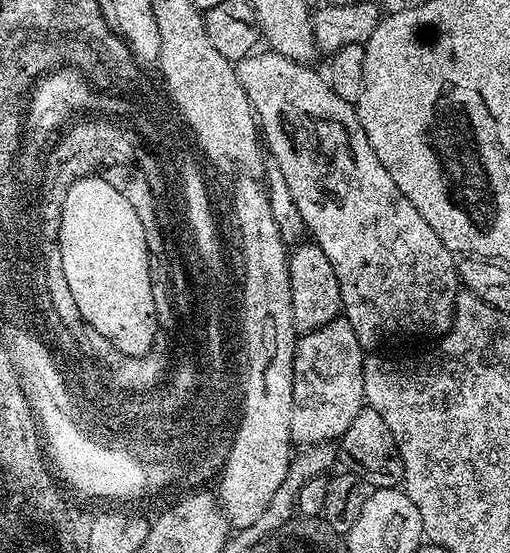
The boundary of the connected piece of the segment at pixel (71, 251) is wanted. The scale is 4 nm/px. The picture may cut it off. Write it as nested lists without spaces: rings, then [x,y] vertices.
[[[101,175],[78,176],[74,184],[66,188],[65,205],[65,266],[73,294],[81,301],[81,309],[98,324],[105,337],[113,337],[123,347],[137,349],[142,344],[151,345],[147,337],[155,336],[156,323],[149,270],[151,241],[144,233],[134,208]]]

